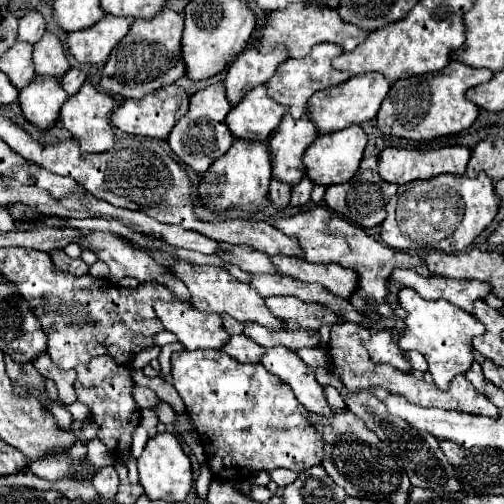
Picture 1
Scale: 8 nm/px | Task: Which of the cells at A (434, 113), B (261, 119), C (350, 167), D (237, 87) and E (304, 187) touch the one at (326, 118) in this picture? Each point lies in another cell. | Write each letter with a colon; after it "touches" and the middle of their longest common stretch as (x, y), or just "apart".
A: touches (381, 102)
B: apart
C: touches (340, 129)
D: apart
E: apart

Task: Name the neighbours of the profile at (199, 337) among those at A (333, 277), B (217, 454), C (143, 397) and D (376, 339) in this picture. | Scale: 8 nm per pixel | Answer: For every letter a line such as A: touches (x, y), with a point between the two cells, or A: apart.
A: apart
B: touches (204, 348)
C: apart
D: apart

